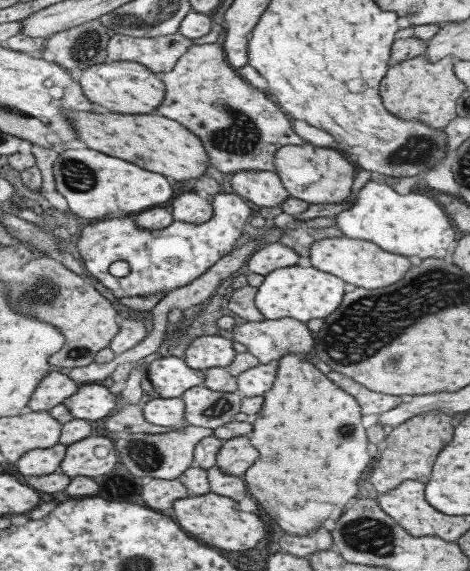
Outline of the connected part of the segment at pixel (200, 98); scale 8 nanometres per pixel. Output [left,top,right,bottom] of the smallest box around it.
[153,43,302,173]

